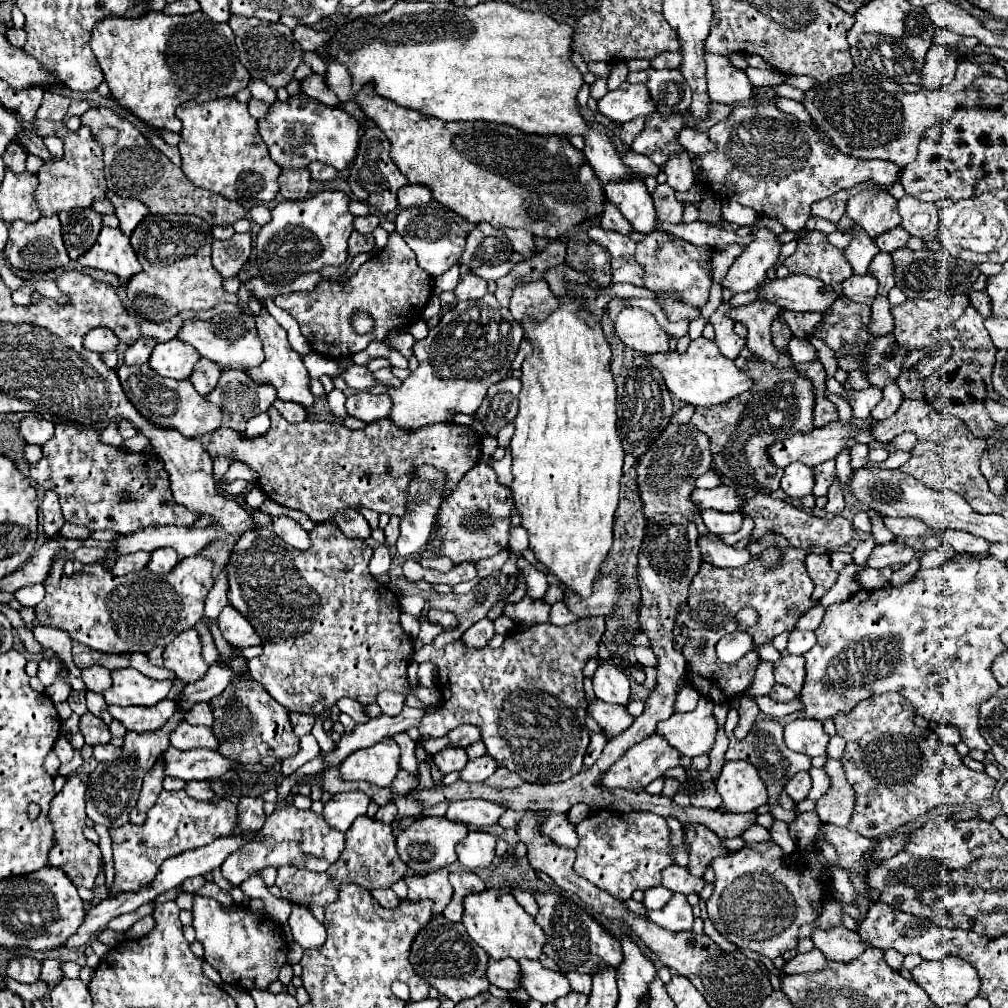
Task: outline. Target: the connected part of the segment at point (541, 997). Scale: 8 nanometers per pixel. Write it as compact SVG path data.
M531 960L519 964L523 966L521 986L529 992L533 1000L539 1000L541 1004L549 1004L571 992L569 980L563 972L543 968L541 962L531 962Z

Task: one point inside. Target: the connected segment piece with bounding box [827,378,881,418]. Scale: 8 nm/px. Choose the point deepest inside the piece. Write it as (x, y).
(862, 402)

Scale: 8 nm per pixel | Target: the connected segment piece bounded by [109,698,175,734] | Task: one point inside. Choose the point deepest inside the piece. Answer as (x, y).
(139, 719)

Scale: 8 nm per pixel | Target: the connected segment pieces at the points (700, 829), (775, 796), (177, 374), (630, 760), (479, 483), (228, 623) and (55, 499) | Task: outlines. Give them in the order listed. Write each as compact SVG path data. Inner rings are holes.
M691 824L691 826L685 826L685 832L687 832L687 840L691 844L691 858L689 858L687 868L695 876L703 876L705 866L713 858L723 856L723 854L729 854L721 846L717 834L711 832L707 826L703 826L703 824Z
M759 720L755 722L755 726L751 728L751 732L743 738L743 740L731 740L729 750L725 754L725 760L749 760L753 766L757 766L763 782L767 784L769 790L769 804L771 804L771 814L775 820L783 820L783 822L793 822L797 812L795 812L795 802L785 794L785 782L789 778L793 778L797 772L801 770L809 770L811 768L811 758L807 754L797 754L791 752L785 742L783 742L783 726L779 722L767 722L767 720Z
M169 340L155 346L149 358L149 366L159 376L185 380L191 376L197 360L199 360L199 354L193 346L187 346L185 342L179 342L179 340Z
M659 732L651 734L649 738L643 738L641 742L633 744L609 770L601 774L601 786L611 788L625 788L625 790L645 790L647 784L651 784L657 776L663 776L669 768L677 766L677 758L681 756L679 750L675 750Z
M475 464L443 500L437 514L437 534L427 542L427 550L451 558L451 562L479 562L509 548L511 512L515 510L509 486L499 484L497 474L487 464Z
M227 604L219 614L219 630L227 642L231 642L233 646L239 646L239 648L255 646L261 642L259 634L253 630L253 626L231 604Z
M47 490L45 496L43 496L41 510L43 510L43 528L45 528L45 534L49 538L57 536L57 532L65 524L65 518L63 518L63 512L61 512L61 504L59 504L59 496L55 492Z

